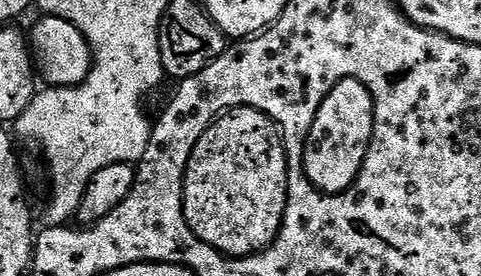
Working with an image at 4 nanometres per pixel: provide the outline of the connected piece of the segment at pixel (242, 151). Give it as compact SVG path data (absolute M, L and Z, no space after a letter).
M253 107L228 109L200 136L184 169L181 215L203 243L232 259L253 256L273 244L286 212L289 163L280 129L269 116Z

